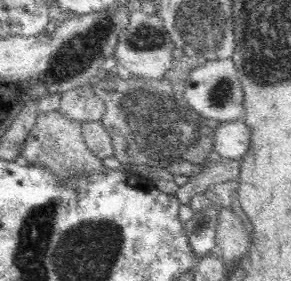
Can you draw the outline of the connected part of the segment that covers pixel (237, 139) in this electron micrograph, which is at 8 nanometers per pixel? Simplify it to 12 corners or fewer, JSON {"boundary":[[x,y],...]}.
{"boundary":[[243,120],[220,123],[214,134],[221,157],[241,160],[251,144]]}

